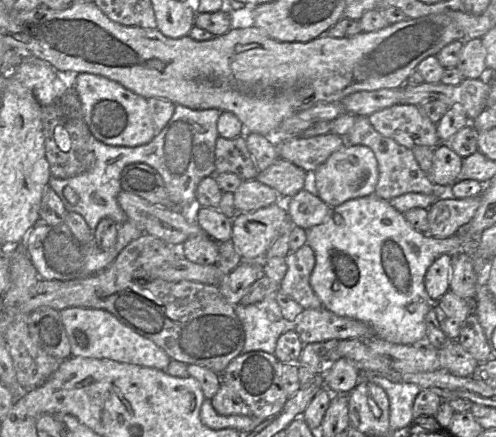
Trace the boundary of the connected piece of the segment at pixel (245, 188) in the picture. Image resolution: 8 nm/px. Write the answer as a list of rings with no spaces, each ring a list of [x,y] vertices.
[[[256,179],[242,181],[233,193],[238,212],[254,212],[281,202],[276,190]]]

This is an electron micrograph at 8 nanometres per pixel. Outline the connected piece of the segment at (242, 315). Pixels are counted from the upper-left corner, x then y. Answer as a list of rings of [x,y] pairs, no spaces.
[[[274,296],[250,305],[238,304],[235,312],[245,331],[243,353],[264,351],[274,354],[278,338],[293,325],[283,317]]]

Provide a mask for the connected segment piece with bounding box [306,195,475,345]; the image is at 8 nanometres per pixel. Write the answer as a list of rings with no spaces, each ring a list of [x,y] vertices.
[[[375,195],[331,207],[326,219],[307,229],[306,235],[306,243],[315,254],[310,286],[323,307],[337,316],[367,324],[375,337],[404,345],[423,344],[426,340],[425,315],[434,304],[424,286],[424,276],[429,266],[442,254],[453,256],[461,251],[471,252],[475,249],[475,244],[464,246],[464,239],[456,234],[448,238],[434,238],[416,231],[389,201]]]

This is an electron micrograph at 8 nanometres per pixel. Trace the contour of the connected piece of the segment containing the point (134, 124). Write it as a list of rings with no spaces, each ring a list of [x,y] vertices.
[[[74,74],[73,90],[82,106],[83,118],[91,134],[111,146],[136,147],[150,142],[157,134],[147,99],[103,76]]]

